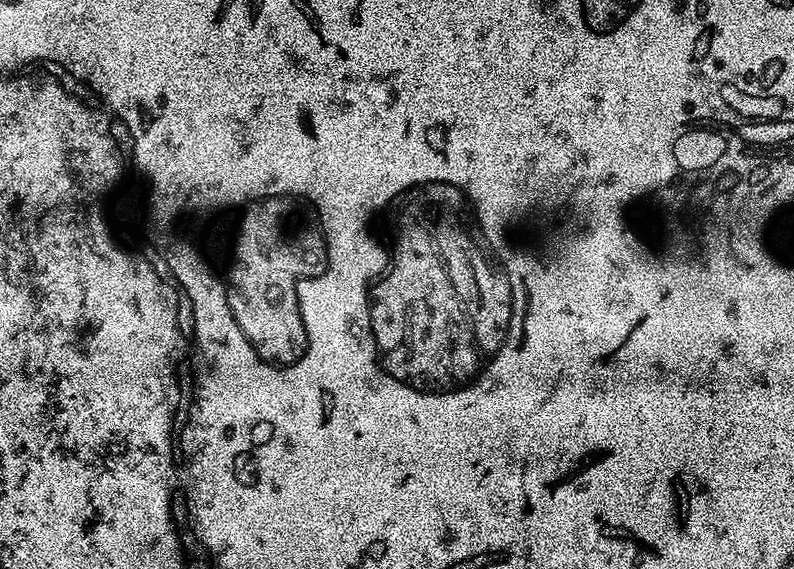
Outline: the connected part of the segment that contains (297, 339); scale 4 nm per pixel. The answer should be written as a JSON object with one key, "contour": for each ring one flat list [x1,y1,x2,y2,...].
{"contour":[[236,288,228,298,234,318,251,342,252,349,265,364,289,368,304,357,308,349,308,331,302,322,300,293,293,288]]}

